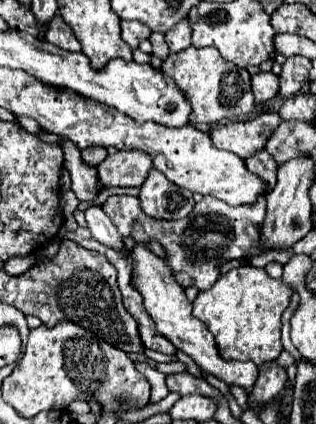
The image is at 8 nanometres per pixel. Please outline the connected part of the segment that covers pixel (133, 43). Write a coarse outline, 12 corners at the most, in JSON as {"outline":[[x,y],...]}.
{"outline":[[122,20],[122,38],[138,48],[152,32],[136,20]]}

